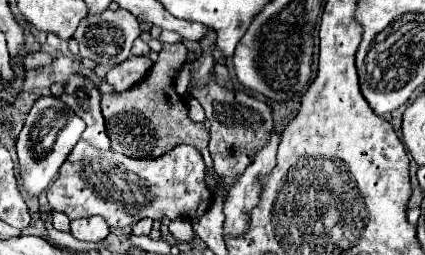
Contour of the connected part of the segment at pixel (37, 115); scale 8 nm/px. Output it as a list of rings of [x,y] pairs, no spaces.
[[[42,95],[34,101],[16,141],[20,179],[30,199],[36,199],[52,183],[60,165],[64,163],[72,147],[78,143],[84,127],[84,121],[78,115],[74,115],[74,111],[68,109],[60,97]]]

